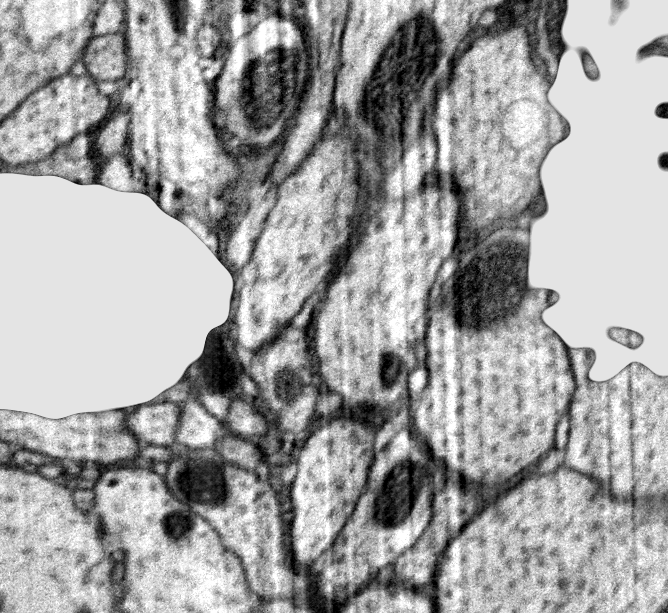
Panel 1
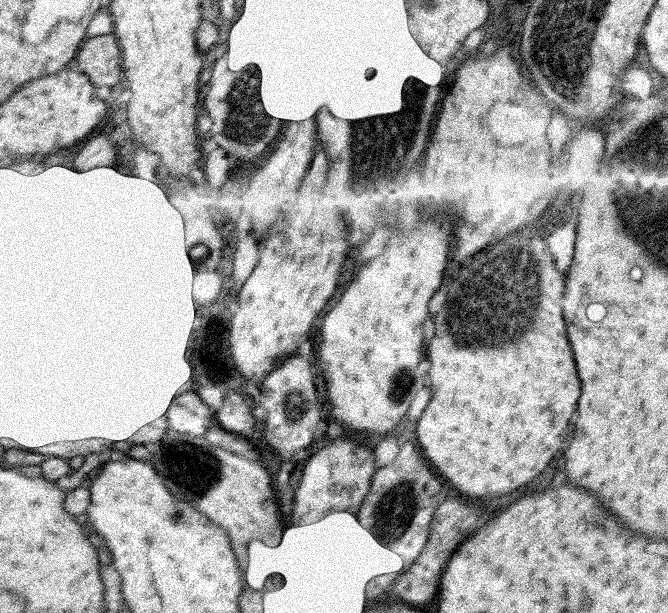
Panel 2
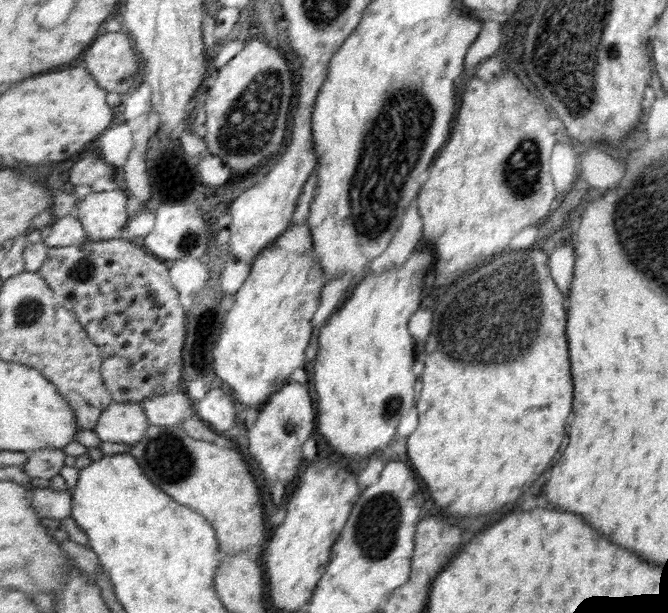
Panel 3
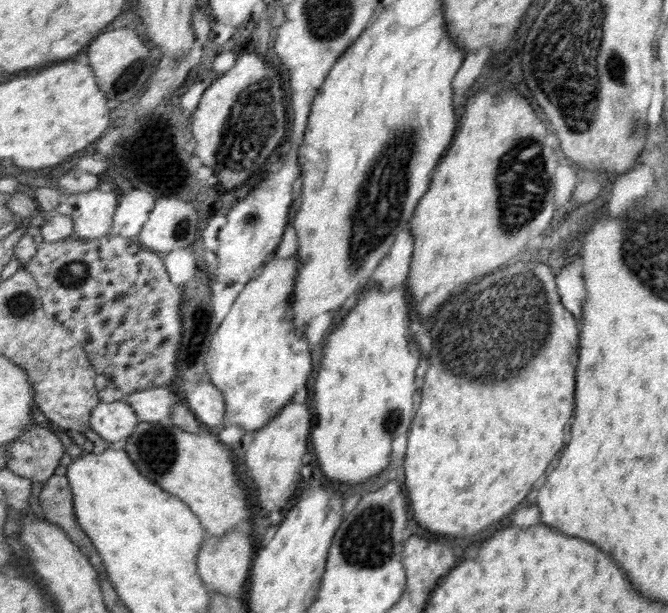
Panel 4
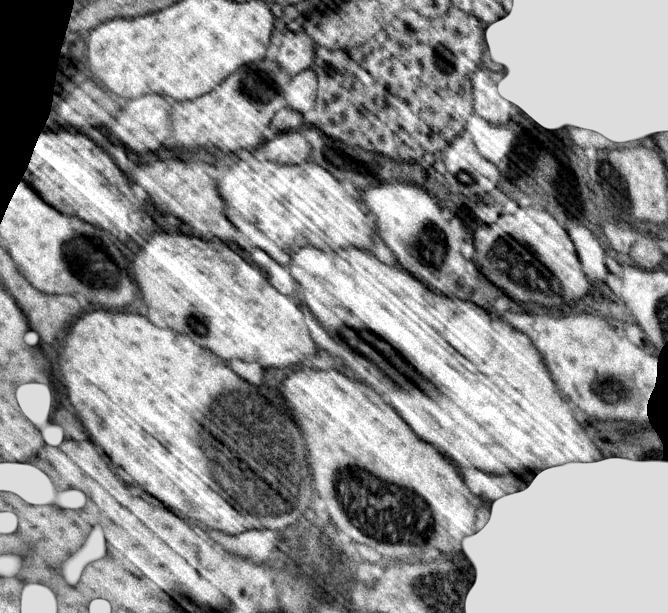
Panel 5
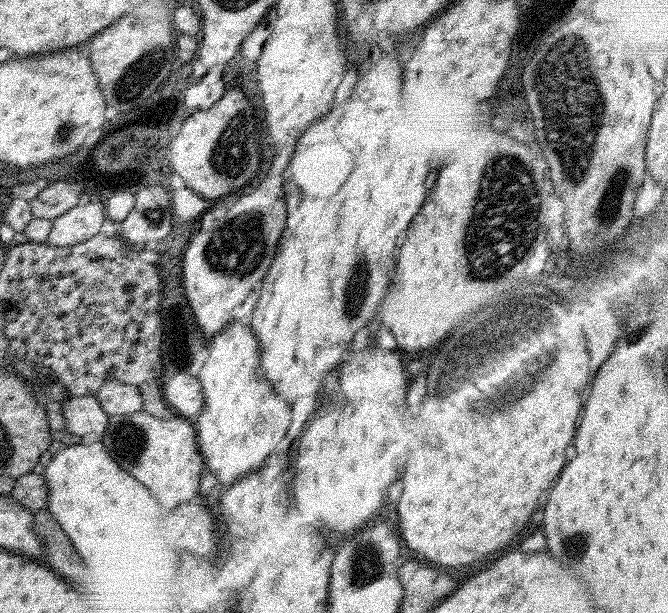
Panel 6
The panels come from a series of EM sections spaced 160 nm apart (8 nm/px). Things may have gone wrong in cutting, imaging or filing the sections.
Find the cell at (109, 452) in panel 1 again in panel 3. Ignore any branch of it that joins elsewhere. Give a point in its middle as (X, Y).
(1, 405)

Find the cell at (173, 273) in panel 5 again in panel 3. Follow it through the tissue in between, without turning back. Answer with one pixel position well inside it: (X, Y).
(364, 379)

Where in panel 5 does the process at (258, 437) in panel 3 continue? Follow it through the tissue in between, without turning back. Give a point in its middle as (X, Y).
(181, 189)

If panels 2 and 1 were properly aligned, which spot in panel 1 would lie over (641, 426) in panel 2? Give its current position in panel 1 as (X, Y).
(635, 427)

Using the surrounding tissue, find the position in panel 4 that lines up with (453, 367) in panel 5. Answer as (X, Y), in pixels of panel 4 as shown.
(357, 175)

